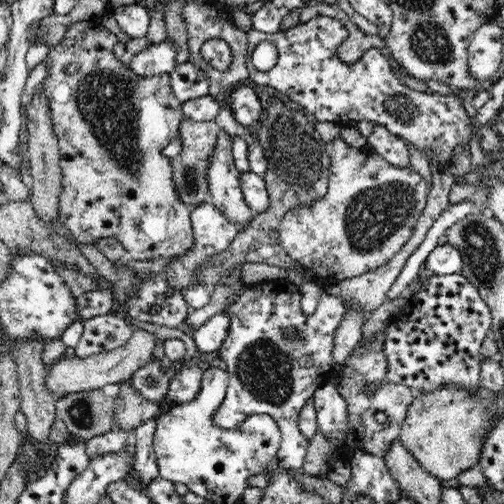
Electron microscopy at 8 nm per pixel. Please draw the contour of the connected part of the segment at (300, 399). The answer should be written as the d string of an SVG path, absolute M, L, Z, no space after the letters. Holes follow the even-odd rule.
M284 279L263 281L248 286L236 296L237 300L224 314L230 315L229 334L220 346L220 358L226 364L229 378L223 388L223 401L211 421L218 428L236 428L243 420L254 414L272 416L280 427L281 444L276 454L278 466L287 470L300 470L307 455L308 439L298 428L299 414L310 396L321 387L328 374L332 374L332 352L334 336L340 327L342 313L349 310L346 302L340 298L325 294L319 302L317 310L312 315L304 315L301 308L301 296L293 289L290 282ZM291 331L298 331L298 338L291 340L287 336Z

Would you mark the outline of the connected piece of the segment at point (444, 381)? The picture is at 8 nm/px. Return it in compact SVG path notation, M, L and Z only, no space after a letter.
M461 272L441 276L430 274L422 290L407 298L406 302L405 308L386 323L388 332L383 353L388 363L387 380L410 387L414 393L429 393L444 385L454 385L470 395L478 395L480 352L484 340L490 336L492 324L490 310L478 288L470 284Z

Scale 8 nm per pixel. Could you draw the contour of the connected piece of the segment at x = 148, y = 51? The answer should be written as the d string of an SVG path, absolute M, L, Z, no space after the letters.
M168 38L158 44L146 46L132 60L127 61L127 68L144 78L171 73L176 66L176 45Z

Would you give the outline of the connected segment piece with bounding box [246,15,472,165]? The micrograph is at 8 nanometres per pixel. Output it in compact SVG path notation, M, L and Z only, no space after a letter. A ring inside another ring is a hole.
M318 15L305 23L292 28L279 30L268 34L253 28L247 32L248 46L246 53L246 65L249 71L249 80L258 85L271 86L278 90L278 95L292 100L310 112L313 120L319 122L333 122L341 127L355 126L362 120L374 121L384 125L396 137L412 143L427 160L438 160L440 165L451 163L452 151L458 147L468 149L468 141L472 134L472 126L469 114L465 111L461 98L456 94L438 94L437 92L418 92L409 83L402 81L395 65L380 49L369 48L357 60L356 64L345 64L338 57L340 44L348 38L348 29L337 19ZM268 41L278 49L278 62L272 70L261 72L252 63L252 52L259 42Z

